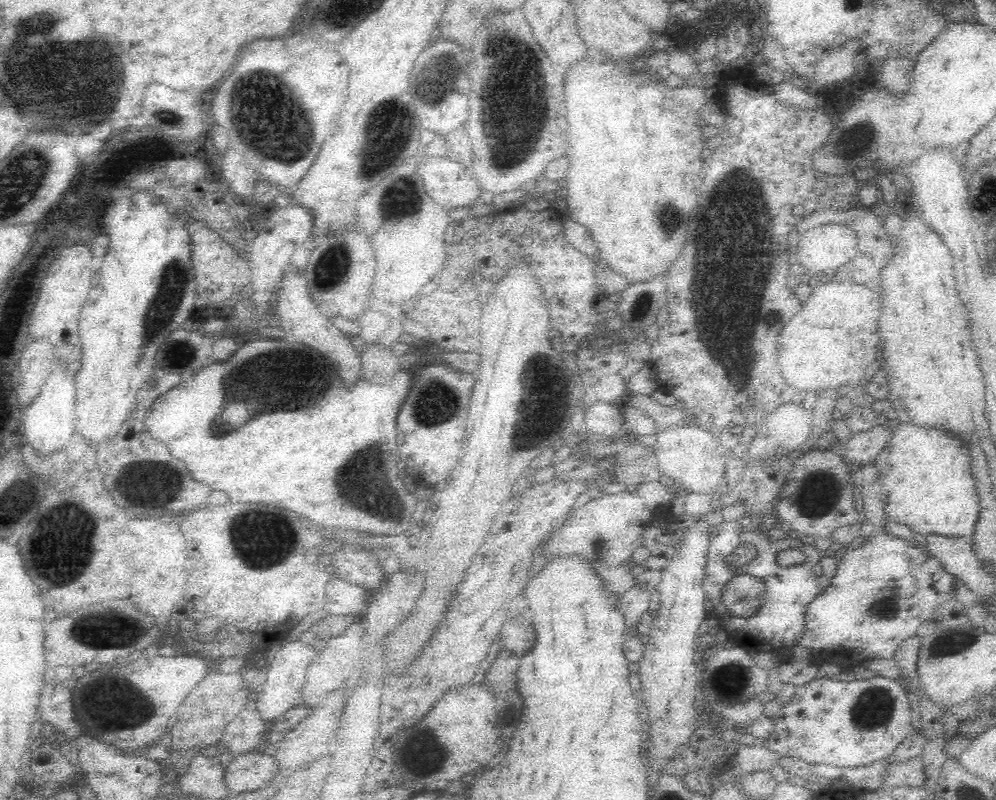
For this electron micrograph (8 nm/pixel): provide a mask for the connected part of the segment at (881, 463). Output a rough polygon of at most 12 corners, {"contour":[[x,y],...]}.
{"contour":[[892,421],[873,466],[903,532],[968,536],[980,514],[958,432]]}

